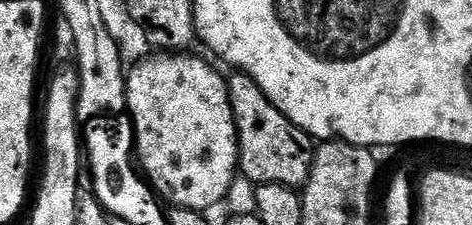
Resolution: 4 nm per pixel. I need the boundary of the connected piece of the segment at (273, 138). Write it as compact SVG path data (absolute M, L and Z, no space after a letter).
M240 72L228 75L229 99L239 139L239 170L254 184L283 184L294 188L304 187L312 176L315 142L294 122L287 120L271 100L251 80Z

